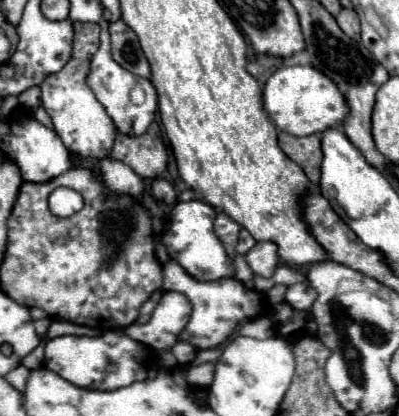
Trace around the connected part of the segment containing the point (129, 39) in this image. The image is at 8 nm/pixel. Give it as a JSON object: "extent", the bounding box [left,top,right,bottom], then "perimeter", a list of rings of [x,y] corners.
{"extent":[109,19,151,77],"perimeter":[[[121,19],[109,25],[109,33],[111,33],[111,53],[113,59],[129,69],[131,73],[139,75],[139,77],[151,77],[151,69],[149,69],[149,61],[143,55],[143,49],[139,45],[139,39],[135,35],[135,31],[131,27],[127,27]]]}

